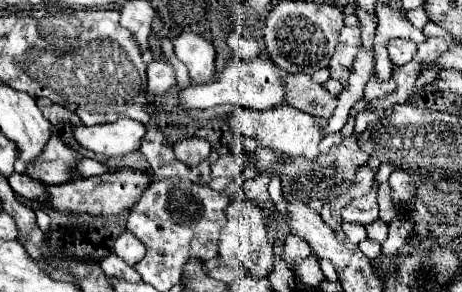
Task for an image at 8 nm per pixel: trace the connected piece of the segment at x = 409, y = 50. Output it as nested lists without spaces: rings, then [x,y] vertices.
[[[390,39],[388,53],[394,65],[406,65],[416,53],[416,43],[410,39]]]

